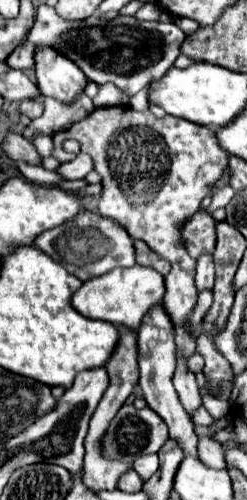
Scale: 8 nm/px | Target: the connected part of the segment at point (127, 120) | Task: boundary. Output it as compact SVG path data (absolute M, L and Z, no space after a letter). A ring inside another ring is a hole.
M127 106L95 108L95 112L87 116L87 120L81 120L69 130L55 134L53 156L59 162L69 162L75 158L75 154L65 152L63 148L63 142L69 138L77 140L81 144L81 152L93 158L95 170L103 178L101 204L119 204L119 208L99 208L99 212L121 224L133 240L143 240L147 246L153 248L153 252L171 262L171 272L165 276L167 290L163 306L167 308L171 320L175 320L179 364L173 376L173 386L183 408L189 416L193 416L201 408L201 396L197 390L195 374L185 370L185 360L191 352L195 352L197 336L189 334L183 324L187 322L197 302L197 292L193 284L195 260L185 248L183 226L201 208L203 198L211 194L209 188L223 174L229 156L219 148L213 128L187 124L187 120L175 120L175 116L165 116L163 120L159 120L151 112L135 112ZM107 186L119 186L119 194L115 188Z

